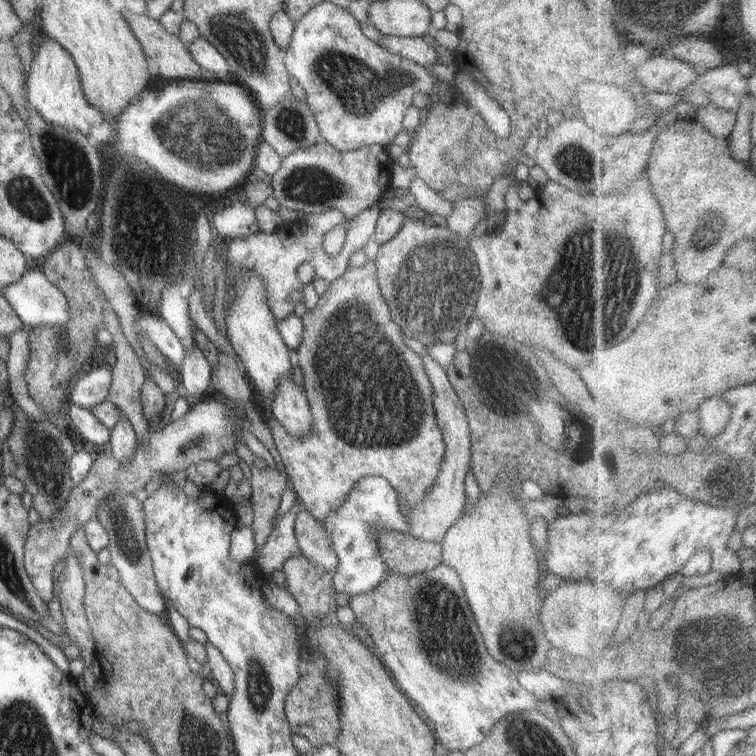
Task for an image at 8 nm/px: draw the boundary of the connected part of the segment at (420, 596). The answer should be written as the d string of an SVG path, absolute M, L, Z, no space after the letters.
M440 564L434 569L412 575L402 575L388 568L388 576L378 587L350 597L349 605L358 618L358 624L364 625L374 640L376 652L389 675L411 701L415 712L428 723L439 745L448 752L470 751L472 746L486 740L496 720L510 712L532 708L532 694L518 683L517 673L488 654L482 634L468 608L460 576L452 567Z

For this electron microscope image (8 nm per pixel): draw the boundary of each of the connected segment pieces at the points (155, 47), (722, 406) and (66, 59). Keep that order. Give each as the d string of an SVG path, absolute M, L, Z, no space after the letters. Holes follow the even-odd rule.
M125 10L124 18L132 29L134 36L142 45L144 53L152 58L158 66L158 75L162 78L181 78L182 80L206 80L202 67L194 61L192 53L188 50L187 42L184 42L178 35L172 34L162 26L159 20L153 20L148 15L132 14Z
M725 397L709 398L698 410L702 412L702 428L706 439L724 433L734 415L734 406Z
M48 37L40 46L36 46L26 86L26 99L46 121L68 129L80 129L86 136L90 134L94 124L102 124L102 122L92 122L86 128L86 120L87 122L90 120L90 112L95 112L98 108L84 97L79 70L72 55L53 38ZM86 105L90 105L90 110L86 110Z

